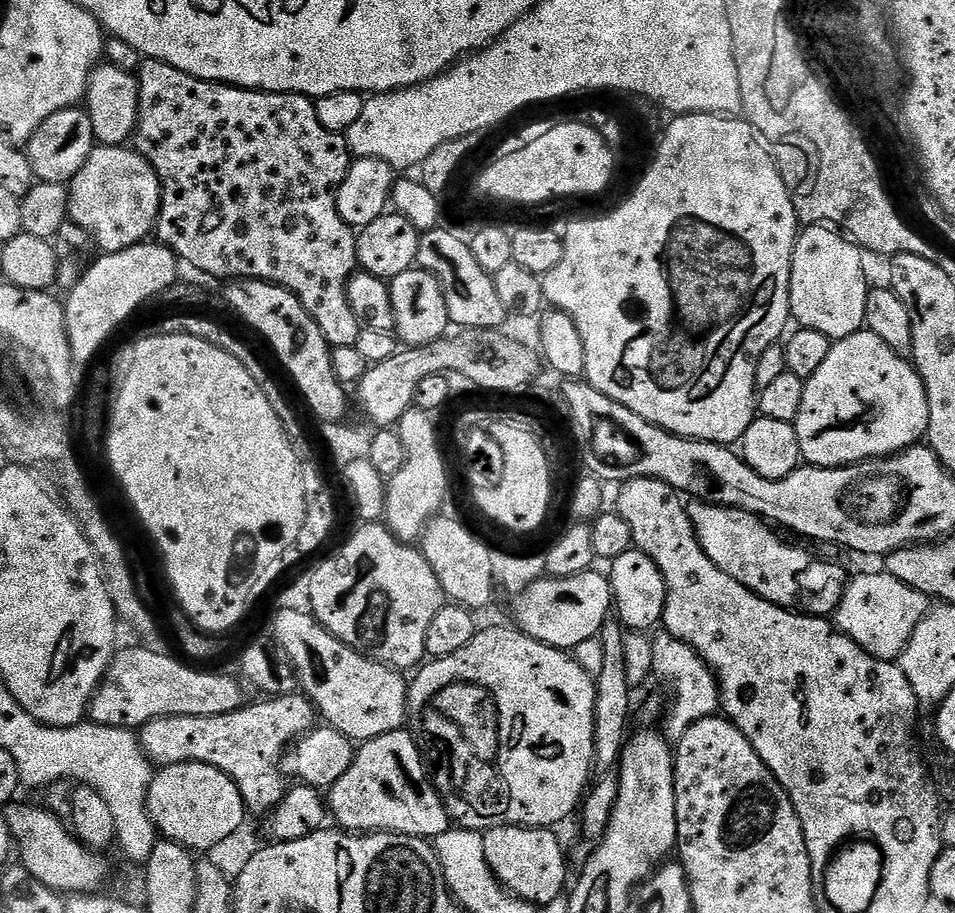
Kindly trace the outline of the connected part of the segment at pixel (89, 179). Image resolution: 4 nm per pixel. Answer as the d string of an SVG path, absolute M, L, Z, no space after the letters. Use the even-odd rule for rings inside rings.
M131 147L93 148L90 158L86 158L86 166L78 170L72 183L67 185L67 190L68 220L82 226L82 230L90 234L93 245L101 253L121 252L135 244L145 243L153 235L160 213L160 179L148 159Z

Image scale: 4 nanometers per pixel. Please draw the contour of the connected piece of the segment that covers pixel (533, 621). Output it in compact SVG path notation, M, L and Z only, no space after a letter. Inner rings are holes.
M589 570L582 574L574 574L570 578L539 578L531 581L524 591L519 593L520 601L516 604L515 627L526 633L530 638L542 642L551 648L575 650L582 642L595 640L602 630L602 622L613 611L612 585L609 577L597 570Z

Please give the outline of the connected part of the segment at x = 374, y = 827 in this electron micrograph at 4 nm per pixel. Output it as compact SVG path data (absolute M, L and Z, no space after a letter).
M401 730L382 734L373 740L363 741L355 749L350 768L338 782L334 782L326 792L326 803L331 819L337 820L343 831L353 834L370 832L397 832L403 836L419 836L435 838L447 832L450 827L450 817L443 799L436 791L435 783L430 779L430 772L424 769L420 761L422 749L416 743L416 737L411 731Z

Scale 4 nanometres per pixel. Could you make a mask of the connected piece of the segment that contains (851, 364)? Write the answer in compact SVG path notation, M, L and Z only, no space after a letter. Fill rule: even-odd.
M861 330L833 343L830 354L810 379L804 382L802 406L796 419L800 455L805 465L814 468L845 468L879 456L894 456L925 439L930 406L922 378L905 357L899 356L878 334Z

